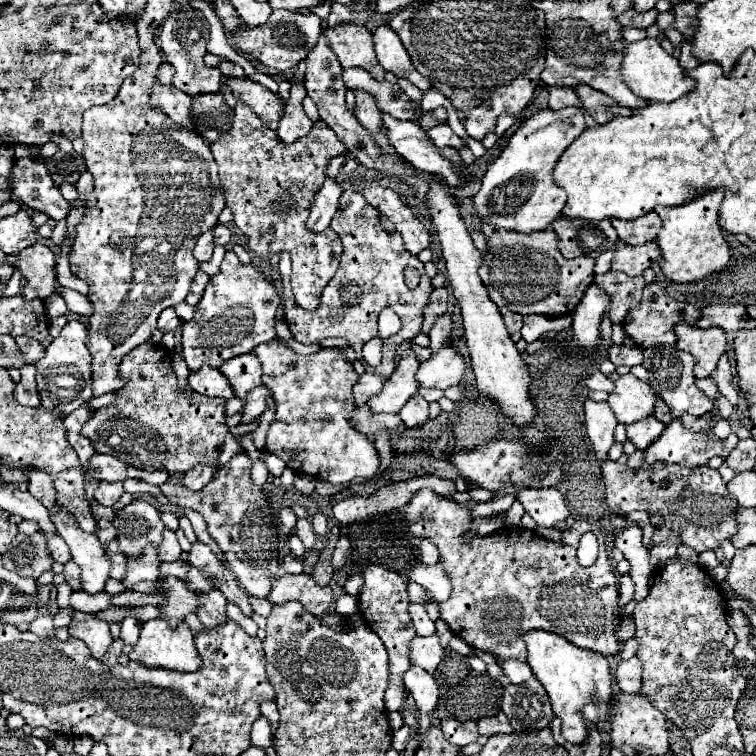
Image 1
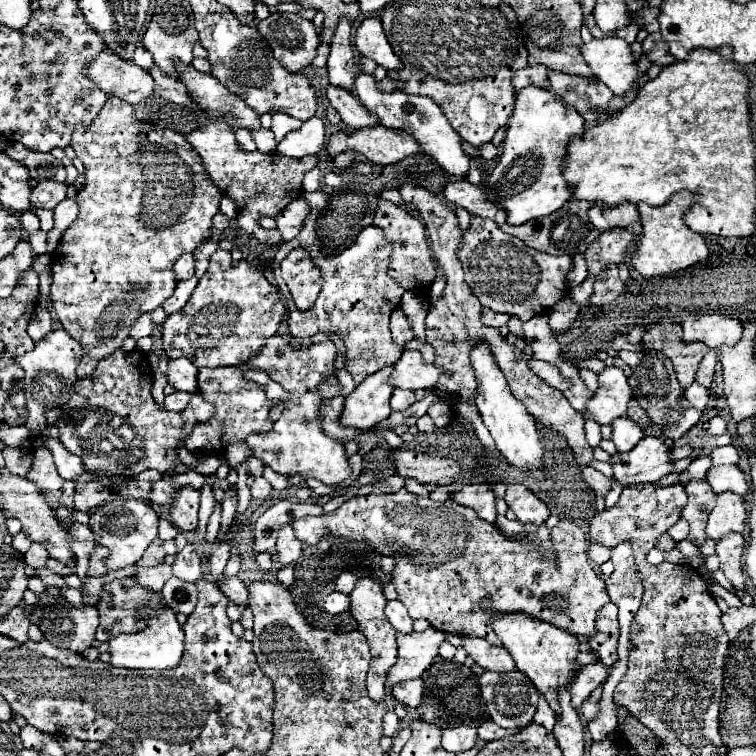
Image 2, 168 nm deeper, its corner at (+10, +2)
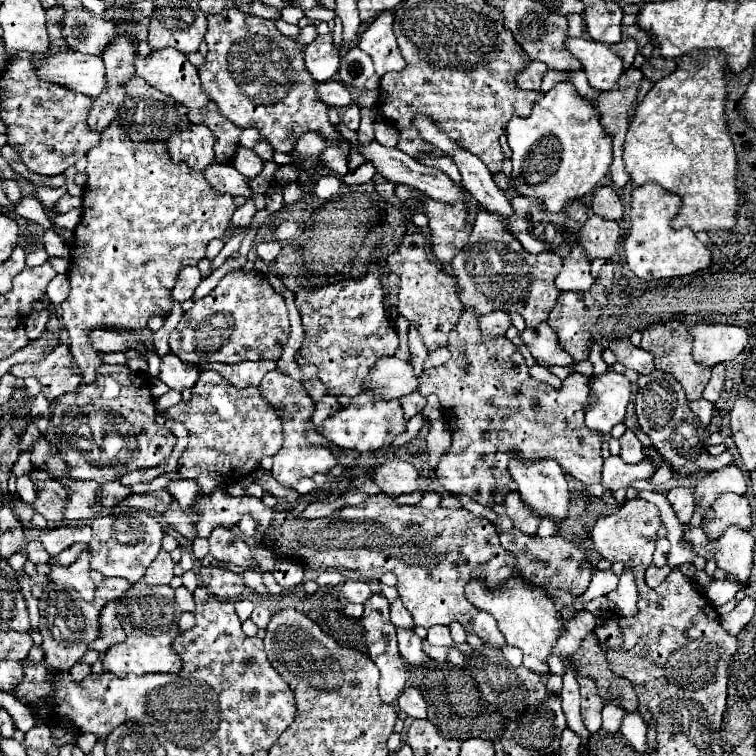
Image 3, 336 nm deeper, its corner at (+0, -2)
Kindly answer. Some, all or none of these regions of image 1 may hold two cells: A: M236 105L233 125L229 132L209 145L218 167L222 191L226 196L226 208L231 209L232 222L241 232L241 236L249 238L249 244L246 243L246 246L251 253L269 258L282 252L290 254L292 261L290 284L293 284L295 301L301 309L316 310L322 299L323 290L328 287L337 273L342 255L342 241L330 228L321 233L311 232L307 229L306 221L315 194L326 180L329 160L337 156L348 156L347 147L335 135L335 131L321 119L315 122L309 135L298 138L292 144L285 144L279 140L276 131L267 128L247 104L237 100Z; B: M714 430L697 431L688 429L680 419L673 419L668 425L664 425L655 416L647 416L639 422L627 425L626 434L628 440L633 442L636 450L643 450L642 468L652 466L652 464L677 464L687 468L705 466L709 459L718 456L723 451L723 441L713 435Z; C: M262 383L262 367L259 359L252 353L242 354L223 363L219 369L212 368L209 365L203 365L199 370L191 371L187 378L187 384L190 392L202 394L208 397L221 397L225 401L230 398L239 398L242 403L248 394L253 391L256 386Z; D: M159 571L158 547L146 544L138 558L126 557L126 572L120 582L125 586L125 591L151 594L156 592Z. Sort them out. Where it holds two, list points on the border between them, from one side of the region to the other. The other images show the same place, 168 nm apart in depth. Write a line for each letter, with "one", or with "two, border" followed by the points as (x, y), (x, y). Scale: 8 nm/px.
A: one
B: two, border (666, 425), (662, 432), (643, 450)
C: two, border (217, 369), (226, 377), (234, 397)
D: one

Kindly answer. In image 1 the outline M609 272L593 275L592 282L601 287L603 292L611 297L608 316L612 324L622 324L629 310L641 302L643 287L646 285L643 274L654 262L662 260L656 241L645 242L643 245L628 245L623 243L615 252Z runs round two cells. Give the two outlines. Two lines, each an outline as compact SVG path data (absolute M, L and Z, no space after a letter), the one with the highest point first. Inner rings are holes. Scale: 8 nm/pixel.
M656 241L645 242L643 245L623 243L614 255L610 269L632 277L643 275L654 262L662 260Z
M613 270L593 275L592 282L611 297L608 316L612 324L622 324L629 310L640 304L646 285L643 275L632 277Z

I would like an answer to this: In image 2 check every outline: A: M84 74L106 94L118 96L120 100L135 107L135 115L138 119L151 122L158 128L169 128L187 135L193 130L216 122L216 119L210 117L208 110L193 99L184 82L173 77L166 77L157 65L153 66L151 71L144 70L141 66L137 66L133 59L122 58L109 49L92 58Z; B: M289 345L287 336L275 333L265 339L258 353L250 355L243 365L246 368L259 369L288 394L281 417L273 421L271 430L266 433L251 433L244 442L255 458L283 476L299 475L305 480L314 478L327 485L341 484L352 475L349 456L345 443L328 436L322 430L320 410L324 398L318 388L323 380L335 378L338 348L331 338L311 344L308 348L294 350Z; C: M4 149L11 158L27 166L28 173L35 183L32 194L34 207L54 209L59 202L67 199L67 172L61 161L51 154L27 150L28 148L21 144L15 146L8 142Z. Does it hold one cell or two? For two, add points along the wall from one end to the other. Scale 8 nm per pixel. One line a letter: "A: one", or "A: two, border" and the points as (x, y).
A: two, border (150, 71), (155, 82), (155, 90), (141, 104), (134, 106)
B: one
C: two, border (35, 183), (44, 179), (54, 179), (64, 183)

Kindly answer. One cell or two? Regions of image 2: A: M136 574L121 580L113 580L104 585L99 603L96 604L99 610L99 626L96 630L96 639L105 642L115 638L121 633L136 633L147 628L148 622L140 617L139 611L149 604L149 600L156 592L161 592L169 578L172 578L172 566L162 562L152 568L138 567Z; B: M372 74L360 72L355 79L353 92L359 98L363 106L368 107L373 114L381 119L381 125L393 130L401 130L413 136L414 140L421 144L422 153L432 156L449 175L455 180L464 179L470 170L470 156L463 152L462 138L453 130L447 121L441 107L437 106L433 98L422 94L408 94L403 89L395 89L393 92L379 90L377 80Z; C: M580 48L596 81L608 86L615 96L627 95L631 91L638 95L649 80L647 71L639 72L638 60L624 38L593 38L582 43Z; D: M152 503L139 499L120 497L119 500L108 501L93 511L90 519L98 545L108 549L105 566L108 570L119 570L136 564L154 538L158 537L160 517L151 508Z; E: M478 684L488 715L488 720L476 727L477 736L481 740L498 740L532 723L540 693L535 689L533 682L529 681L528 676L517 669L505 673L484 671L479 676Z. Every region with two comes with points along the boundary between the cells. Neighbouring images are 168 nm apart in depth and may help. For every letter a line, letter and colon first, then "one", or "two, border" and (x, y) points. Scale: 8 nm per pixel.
A: two, border (135, 576), (135, 580), (139, 584), (148, 587), (154, 592)
B: one
C: one
D: one
E: two, border (488, 719), (491, 718), (500, 726), (513, 731)

